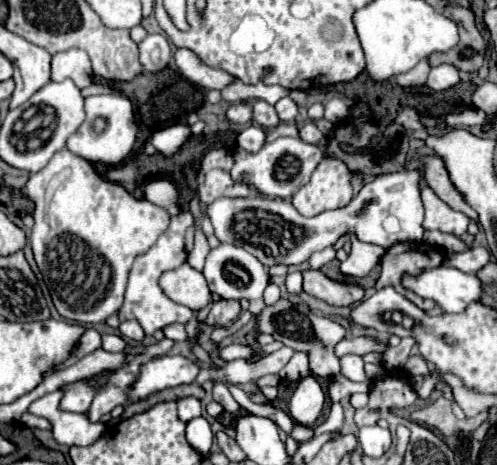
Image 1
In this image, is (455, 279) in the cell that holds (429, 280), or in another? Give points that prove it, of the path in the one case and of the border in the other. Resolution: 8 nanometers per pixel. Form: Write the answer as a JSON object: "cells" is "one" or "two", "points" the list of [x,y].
{"cells":"one","points":[[442,280]]}

